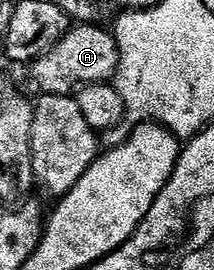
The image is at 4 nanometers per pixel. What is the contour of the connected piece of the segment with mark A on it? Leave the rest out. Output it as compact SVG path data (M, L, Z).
M77 24L64 34L50 50L32 63L33 78L38 91L47 94L68 94L90 86L96 82L109 82L116 79L119 68L119 48L117 39L109 34L101 24Z

